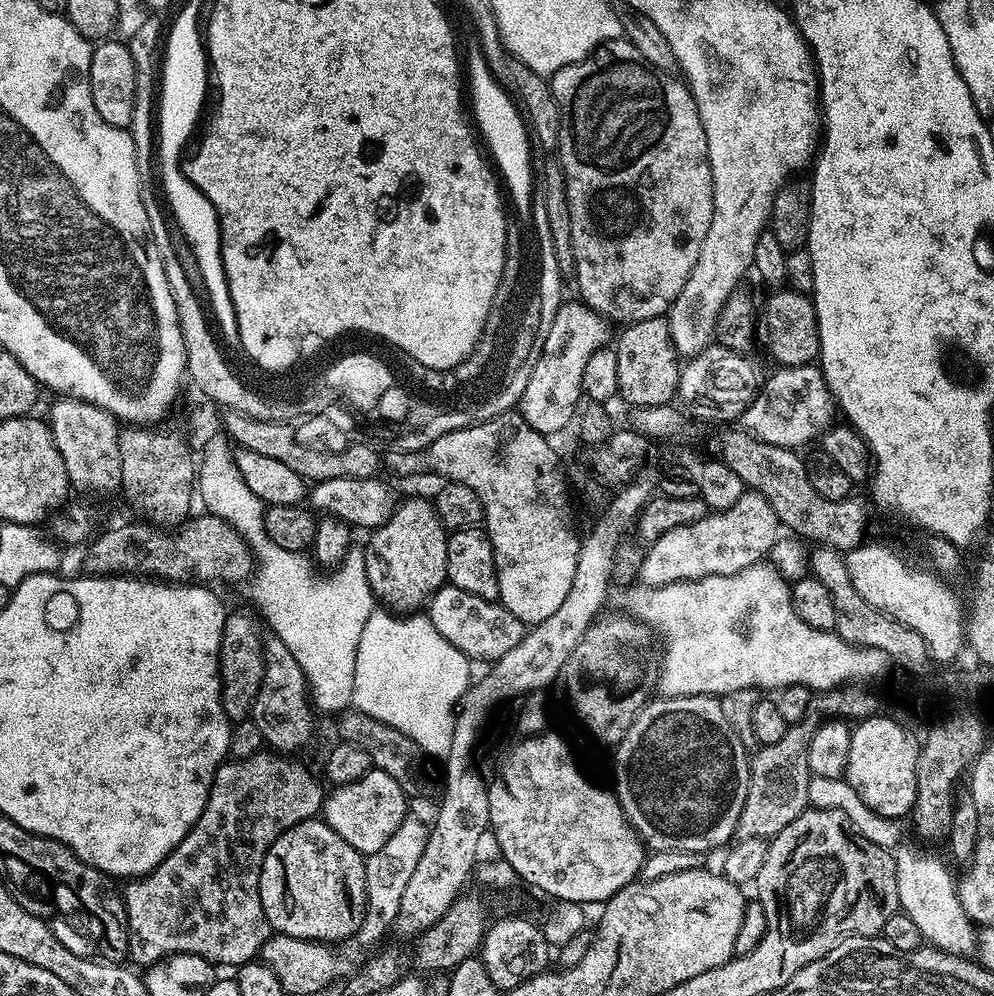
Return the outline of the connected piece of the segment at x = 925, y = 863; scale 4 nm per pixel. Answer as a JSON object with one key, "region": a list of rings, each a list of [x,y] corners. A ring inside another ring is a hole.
{"region":[[[907,846],[895,853],[896,877],[900,907],[910,918],[914,918],[918,930],[922,930],[925,941],[941,952],[967,957],[974,944],[974,924],[962,910],[962,902],[956,897],[957,881],[952,880],[948,868],[936,856],[923,856],[911,852]]]}

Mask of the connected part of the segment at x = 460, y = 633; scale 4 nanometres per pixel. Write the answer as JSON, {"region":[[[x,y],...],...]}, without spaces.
{"region":[[[451,586],[439,588],[432,595],[426,605],[426,615],[434,630],[438,630],[438,634],[442,634],[442,638],[446,638],[450,646],[462,650],[462,654],[466,654],[472,662],[495,662],[498,658],[510,654],[510,650],[514,650],[518,642],[522,642],[526,631],[526,625],[514,618],[514,614],[510,614],[510,610],[506,610],[503,604],[478,598],[478,594],[466,594],[466,590]]]}

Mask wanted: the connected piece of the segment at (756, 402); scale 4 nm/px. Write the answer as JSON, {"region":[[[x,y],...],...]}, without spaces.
{"region":[[[815,363],[785,368],[783,366],[775,369],[777,372],[768,381],[759,385],[756,396],[753,398],[748,409],[742,417],[742,424],[747,431],[758,437],[762,442],[782,446],[793,450],[800,450],[803,444],[808,444],[812,439],[823,437],[829,428],[833,427],[835,416],[838,416],[838,405],[832,395],[828,383],[824,381],[824,374]]]}

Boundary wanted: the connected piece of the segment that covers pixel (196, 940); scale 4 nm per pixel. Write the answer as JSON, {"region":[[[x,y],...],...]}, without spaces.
{"region":[[[261,750],[241,760],[232,758],[221,764],[212,783],[212,789],[208,795],[206,806],[202,810],[202,814],[198,818],[196,825],[186,834],[186,838],[182,838],[180,845],[151,874],[125,883],[128,885],[122,888],[122,895],[124,898],[124,909],[128,915],[128,954],[133,965],[141,964],[141,966],[147,966],[155,964],[158,960],[163,960],[165,956],[173,956],[176,953],[186,952],[206,958],[214,966],[221,966],[220,964],[239,966],[259,957],[260,948],[268,941],[270,935],[270,925],[264,913],[262,898],[260,897],[262,862],[266,858],[270,846],[274,846],[274,842],[283,832],[290,830],[293,826],[302,823],[304,820],[313,819],[323,809],[326,799],[325,785],[323,783],[320,785],[316,781],[315,774],[306,765],[299,764],[298,761],[292,759],[296,758],[288,754],[281,754],[276,750]]]}

